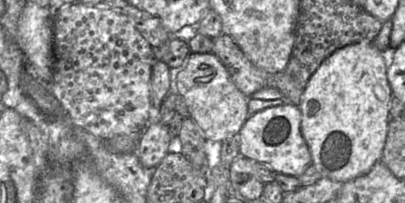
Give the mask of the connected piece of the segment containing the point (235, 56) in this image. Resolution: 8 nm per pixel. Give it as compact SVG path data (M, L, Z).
M225 33L213 41L212 53L223 63L235 86L245 96L250 97L264 88L274 88L282 93L282 99L299 107L303 90L293 83L285 71L269 73L256 67L233 38Z

